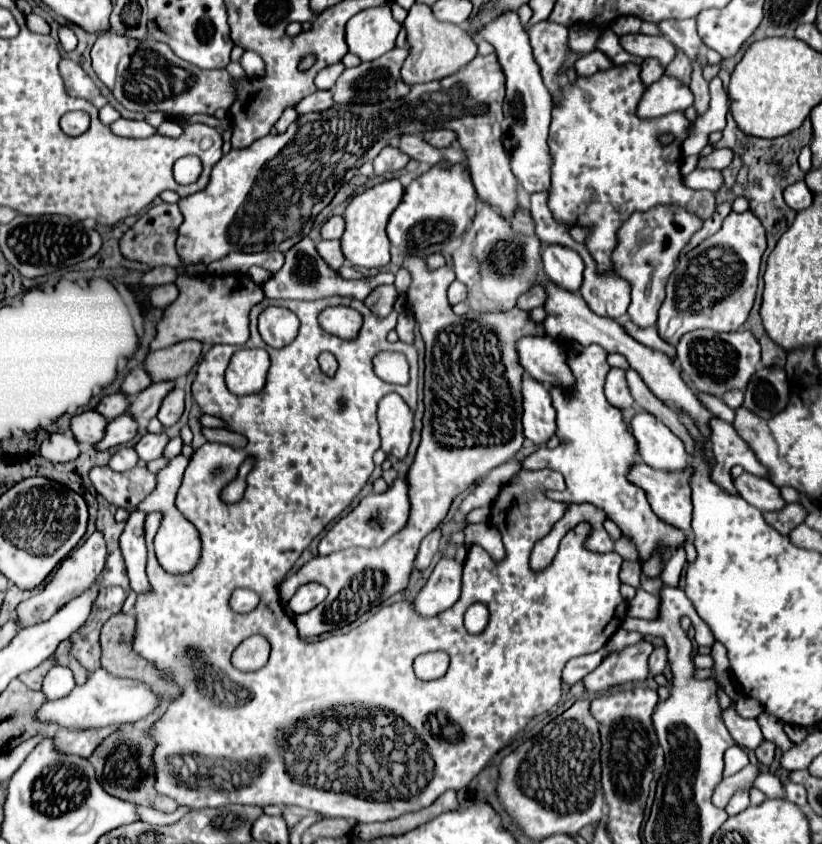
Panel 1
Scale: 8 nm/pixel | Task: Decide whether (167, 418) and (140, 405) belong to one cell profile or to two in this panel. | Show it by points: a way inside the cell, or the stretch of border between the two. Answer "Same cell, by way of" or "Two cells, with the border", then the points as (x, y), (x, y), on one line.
Two cells, with the border (157, 417), (160, 407), (162, 406), (162, 401), (166, 399), (167, 394), (170, 393), (170, 391), (178, 385)

